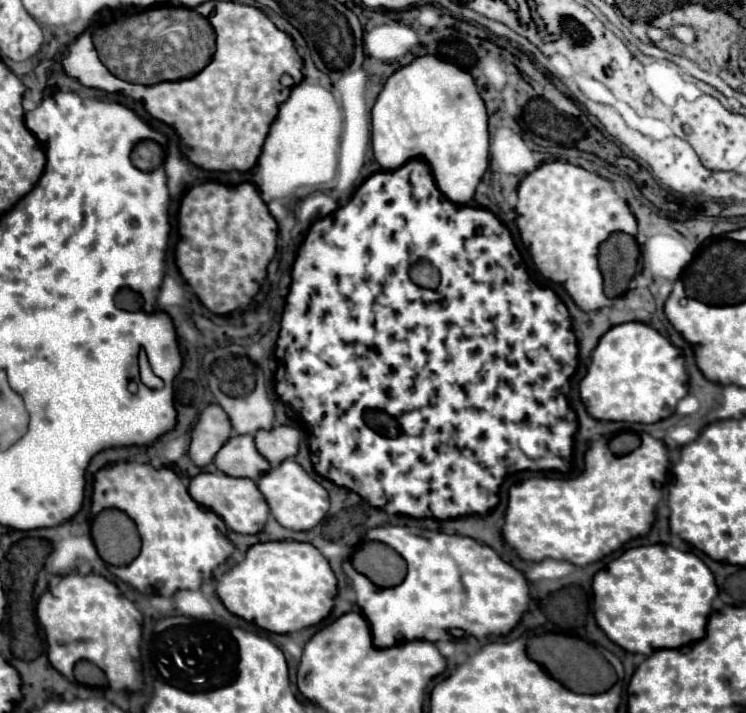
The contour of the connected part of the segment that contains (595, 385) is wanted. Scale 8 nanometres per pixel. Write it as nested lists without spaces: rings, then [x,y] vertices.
[[[622,323],[602,335],[592,353],[586,377],[580,381],[580,397],[594,419],[656,423],[670,417],[676,403],[688,393],[684,357],[666,337],[646,323]]]

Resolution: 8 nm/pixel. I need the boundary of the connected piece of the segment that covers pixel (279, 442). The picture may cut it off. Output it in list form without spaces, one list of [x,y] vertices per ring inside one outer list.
[[[274,427],[270,431],[256,433],[254,441],[258,451],[270,461],[272,467],[276,467],[280,461],[296,457],[300,431],[294,427]]]

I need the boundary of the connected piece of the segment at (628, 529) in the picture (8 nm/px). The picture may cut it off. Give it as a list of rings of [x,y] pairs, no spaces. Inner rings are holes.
[[[642,433],[642,445],[628,455],[614,455],[606,439],[594,441],[586,453],[586,469],[576,479],[532,477],[510,489],[506,511],[504,539],[526,561],[542,561],[546,557],[570,561],[574,565],[588,565],[618,551],[626,541],[644,537],[652,529],[656,505],[662,499],[662,483],[668,469],[668,449],[660,439]]]

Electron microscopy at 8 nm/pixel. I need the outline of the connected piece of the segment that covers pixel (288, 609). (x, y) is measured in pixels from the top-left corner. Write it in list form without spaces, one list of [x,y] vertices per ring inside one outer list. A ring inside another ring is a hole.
[[[270,541],[248,549],[242,563],[228,569],[216,587],[224,607],[272,633],[294,633],[324,621],[338,595],[338,579],[328,559],[310,543]]]

